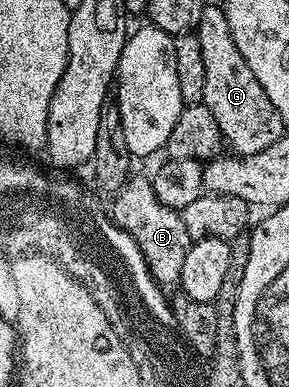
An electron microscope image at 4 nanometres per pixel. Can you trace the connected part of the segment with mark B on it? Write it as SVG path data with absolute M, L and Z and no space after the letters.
M129 176L111 201L110 221L134 239L156 284L161 287L175 286L180 279L182 262L186 260L186 251L193 243L192 236L186 231L183 216L177 210L160 204L158 195L154 195L152 182L147 176Z

